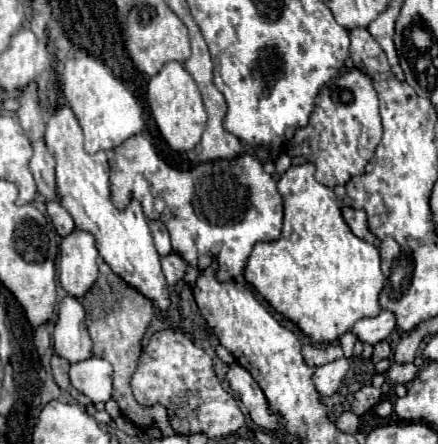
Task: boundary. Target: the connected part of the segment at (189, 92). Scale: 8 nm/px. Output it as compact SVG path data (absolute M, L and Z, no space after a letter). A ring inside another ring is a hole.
M168 62L156 76L150 78L148 104L160 134L172 150L188 152L198 144L198 138L202 136L202 126L206 124L206 110L202 106L202 96L198 94L194 78L184 70L180 62Z

